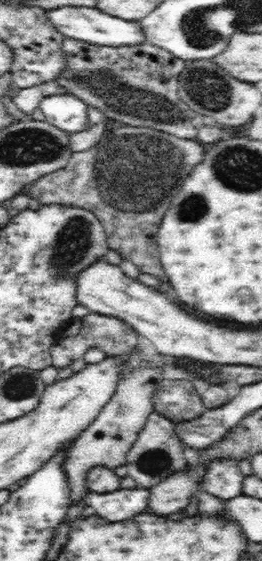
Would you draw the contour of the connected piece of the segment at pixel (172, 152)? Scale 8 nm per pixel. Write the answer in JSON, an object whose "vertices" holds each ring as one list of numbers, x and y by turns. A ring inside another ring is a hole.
{"vertices":[[114,124,108,127,105,134,103,134,103,136,94,146,85,151,71,153,71,158,69,158,67,166,64,166,55,172,51,172,51,174,47,174,46,176,41,176,39,180,35,181,31,188,29,188,28,196,33,199,37,199,41,205,60,205,75,209,81,208,95,214,95,217,99,219,104,227,108,248,111,250,116,250,123,259,127,259,127,262,134,263,141,273,156,276,156,278,162,282,161,288,163,288,163,286,167,286,167,288,171,290,172,287,169,286,169,282,167,282,167,275,165,276,165,274,163,274,163,270,161,270,159,249,156,248,156,234,159,231,160,221,163,219,164,214,167,213,175,194,181,190,183,181,187,178,188,174,191,174,194,166,203,160,206,149,207,147,204,144,199,143,196,139,189,140,177,138,171,134,167,134,149,127,136,127,129,125,120,126]]}

